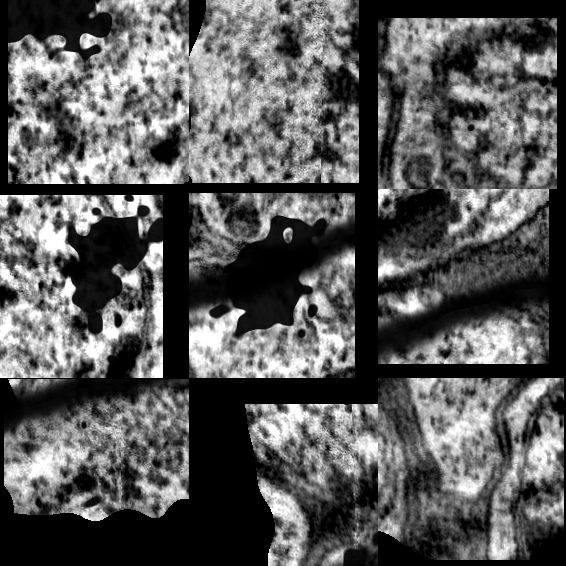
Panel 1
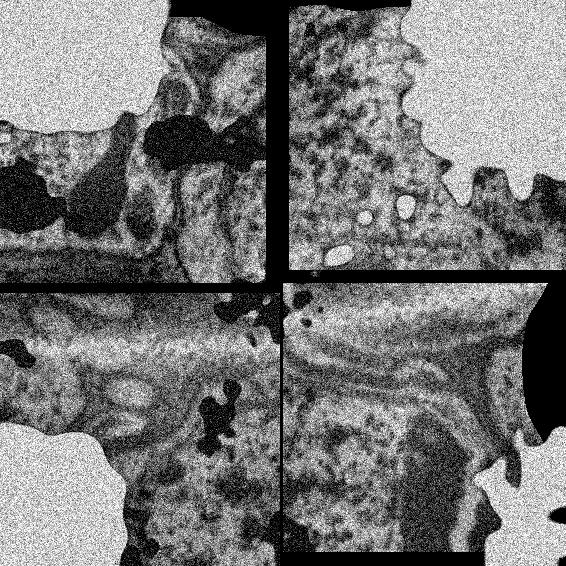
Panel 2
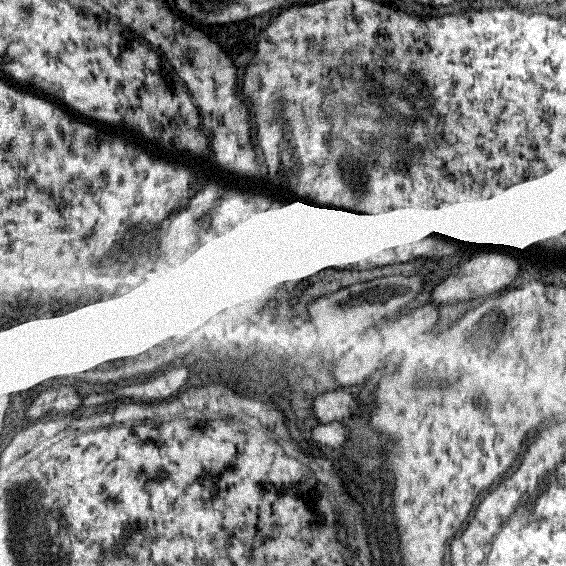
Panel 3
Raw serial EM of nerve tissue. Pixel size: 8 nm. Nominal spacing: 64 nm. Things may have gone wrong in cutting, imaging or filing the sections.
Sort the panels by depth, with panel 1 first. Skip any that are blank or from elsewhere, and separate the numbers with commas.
1, 3, 2

